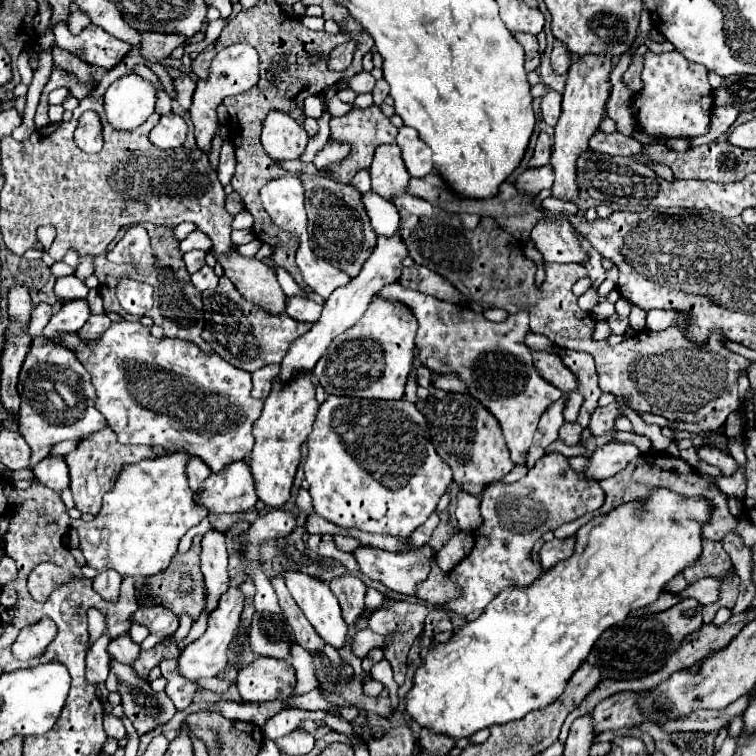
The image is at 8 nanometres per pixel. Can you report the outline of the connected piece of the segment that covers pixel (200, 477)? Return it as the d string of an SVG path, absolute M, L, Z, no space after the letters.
M189 457L187 461L187 479L189 479L189 487L197 493L199 491L199 485L207 479L209 475L209 469L207 465L203 465L203 461L199 461L199 457Z

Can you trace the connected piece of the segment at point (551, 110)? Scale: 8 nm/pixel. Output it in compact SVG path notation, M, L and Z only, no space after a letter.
M549 91L549 93L541 99L541 113L543 113L543 121L545 121L549 127L555 127L559 115L561 115L561 93Z

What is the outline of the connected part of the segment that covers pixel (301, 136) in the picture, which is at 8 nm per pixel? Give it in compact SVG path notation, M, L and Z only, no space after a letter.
M271 111L263 123L261 143L267 155L275 161L299 159L307 147L307 133L301 125L297 125L289 115Z

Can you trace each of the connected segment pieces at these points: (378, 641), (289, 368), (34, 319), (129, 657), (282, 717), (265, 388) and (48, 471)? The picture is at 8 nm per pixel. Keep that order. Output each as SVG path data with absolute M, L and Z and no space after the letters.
M361 629L361 631L355 635L351 647L353 647L353 653L355 653L357 657L365 657L371 649L381 647L381 645L383 645L383 637L381 637L381 635L373 633L371 629Z
M395 233L395 237L379 237L377 239L377 245L375 245L375 251L371 253L371 257L365 261L361 273L357 277L351 279L349 285L343 285L339 289L335 289L331 293L331 297L327 299L323 311L321 311L321 317L319 321L303 335L299 337L297 341L291 343L287 355L283 357L281 361L281 375L279 375L279 381L283 381L283 385L287 381L291 381L295 375L299 373L311 373L315 363L319 361L319 357L325 353L325 349L329 347L329 343L341 335L343 331L347 331L349 327L353 327L359 317L363 317L365 309L369 307L371 299L373 299L373 293L377 293L383 285L389 285L389 283L395 283L399 279L399 273L403 269L401 265L401 259L407 257L407 249L403 247L401 243L401 237L399 233Z
M39 303L39 307L33 309L31 313L31 321L29 321L29 335L31 337L37 337L37 335L43 335L43 329L47 325L47 321L51 319L53 311L51 311L51 305L47 303Z
M125 633L125 635L117 637L117 639L111 639L107 651L109 651L109 655L111 655L115 661L131 665L131 661L135 661L135 657L139 657L139 651L141 651L141 649L139 649L139 645L133 643L133 639Z
M285 709L281 713L277 713L275 717L271 717L263 727L263 735L265 739L271 739L271 741L277 741L279 737L287 735L289 731L293 731L297 727L297 723L301 719L313 719L321 725L321 719L325 717L327 713L325 711L299 711L299 709Z
M267 365L253 373L253 391L255 399L265 399L273 387L273 379L279 375L279 365Z
M49 455L33 469L37 481L49 489L63 491L69 487L69 467L63 455Z

